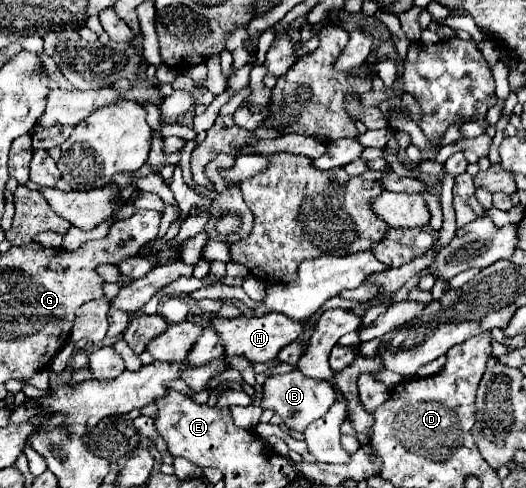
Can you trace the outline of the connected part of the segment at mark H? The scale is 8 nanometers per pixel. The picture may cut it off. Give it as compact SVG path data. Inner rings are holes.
M265 314L261 318L213 318L209 324L221 334L221 342L227 356L241 354L251 362L271 362L277 358L279 350L289 342L297 340L303 332L303 322L285 318L285 314Z

